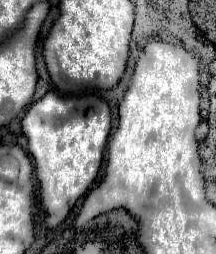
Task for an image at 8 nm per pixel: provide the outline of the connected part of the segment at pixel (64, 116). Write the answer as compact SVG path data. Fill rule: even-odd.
M49 91L27 109L21 127L29 141L29 153L35 159L43 209L47 211L45 223L47 227L57 227L65 221L77 199L87 193L101 169L103 151L111 131L109 105L97 95L77 97Z

